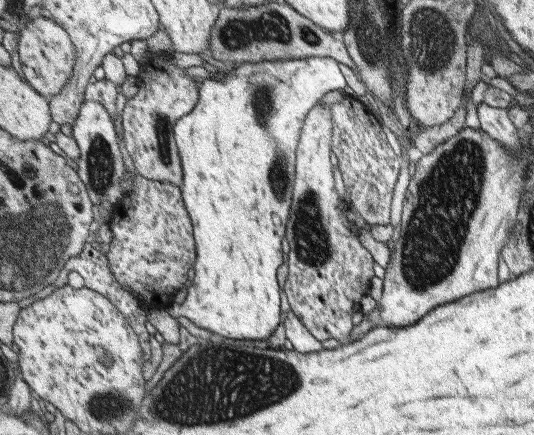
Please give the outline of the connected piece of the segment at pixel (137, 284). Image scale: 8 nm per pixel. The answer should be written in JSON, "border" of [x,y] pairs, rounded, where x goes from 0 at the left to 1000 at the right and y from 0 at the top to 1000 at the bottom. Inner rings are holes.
{"border":[[[264,398],[257,400],[253,430],[228,467],[215,476],[206,520],[215,540],[208,559],[210,572],[200,586],[210,625],[236,667],[255,680],[266,676],[273,685],[277,667],[326,676],[354,655],[360,644],[360,614],[365,614],[371,595],[371,572],[365,568],[363,513],[345,469],[343,430],[320,418],[281,414]]]}

